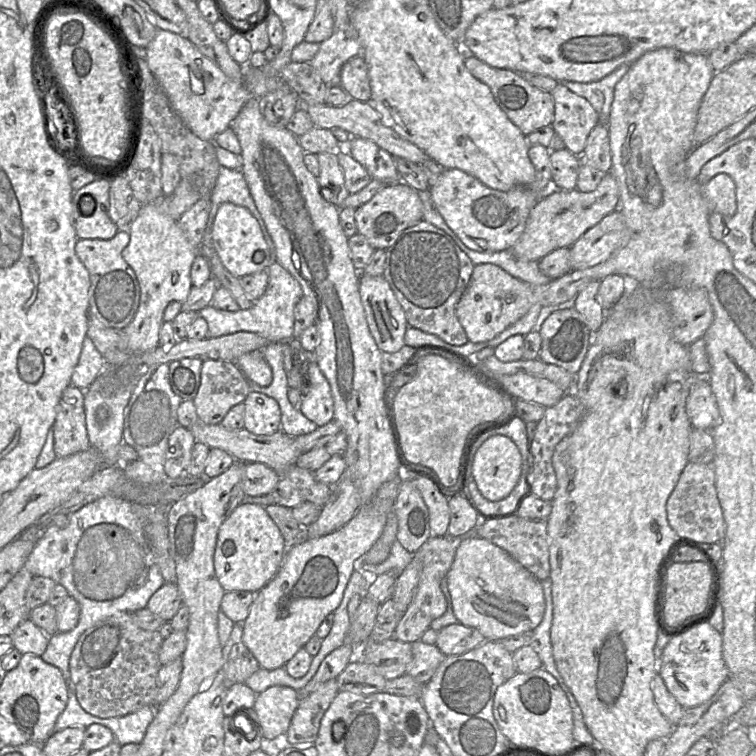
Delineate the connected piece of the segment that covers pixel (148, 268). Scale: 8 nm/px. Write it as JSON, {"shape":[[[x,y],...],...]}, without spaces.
{"shape":[[[157,202],[142,205],[128,233],[129,243],[122,251],[122,257],[137,277],[140,303],[134,318],[122,332],[129,350],[134,354],[143,354],[159,346],[159,332],[167,305],[172,301],[186,301],[192,287],[191,266],[199,253],[186,239],[178,221],[157,209]]]}

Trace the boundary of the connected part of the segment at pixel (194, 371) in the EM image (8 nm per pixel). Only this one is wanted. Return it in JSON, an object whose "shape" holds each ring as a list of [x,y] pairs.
{"shape":[[[182,358],[169,366],[169,383],[172,391],[183,401],[193,401],[199,385],[203,361],[198,358]]]}

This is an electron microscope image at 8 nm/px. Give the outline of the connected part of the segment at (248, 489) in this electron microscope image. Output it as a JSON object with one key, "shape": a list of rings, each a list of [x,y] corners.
{"shape":[[[245,463],[243,491],[245,496],[265,496],[271,493],[282,476],[263,463]]]}

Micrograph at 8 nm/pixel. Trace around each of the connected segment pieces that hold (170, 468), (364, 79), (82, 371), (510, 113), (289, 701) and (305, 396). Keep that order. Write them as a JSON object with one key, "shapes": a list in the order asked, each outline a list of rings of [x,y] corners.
{"shapes":[[[[178,426],[168,439],[164,471],[169,479],[188,475],[191,452],[196,443],[189,429]]],[[[362,55],[348,60],[340,73],[340,86],[354,99],[369,102],[371,88],[368,67]]],[[[86,336],[78,363],[71,376],[71,384],[79,389],[86,390],[105,368],[105,359],[96,349],[93,341]]],[[[465,54],[464,64],[476,79],[490,88],[497,105],[526,137],[541,127],[552,125],[555,114],[552,93],[531,84],[518,72],[491,67],[472,55]]],[[[272,686],[257,694],[253,709],[267,744],[283,743],[299,701],[299,693],[288,686]]],[[[315,360],[308,362],[300,392],[299,410],[310,421],[321,427],[334,418],[330,385]]]]}

